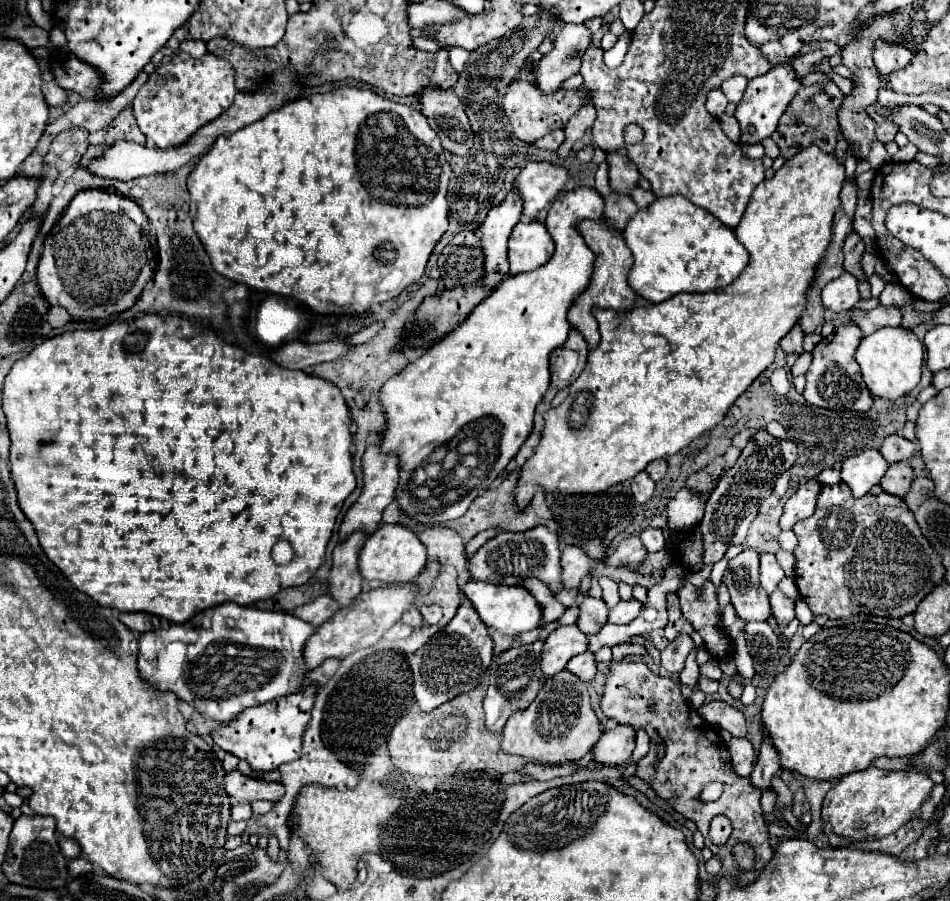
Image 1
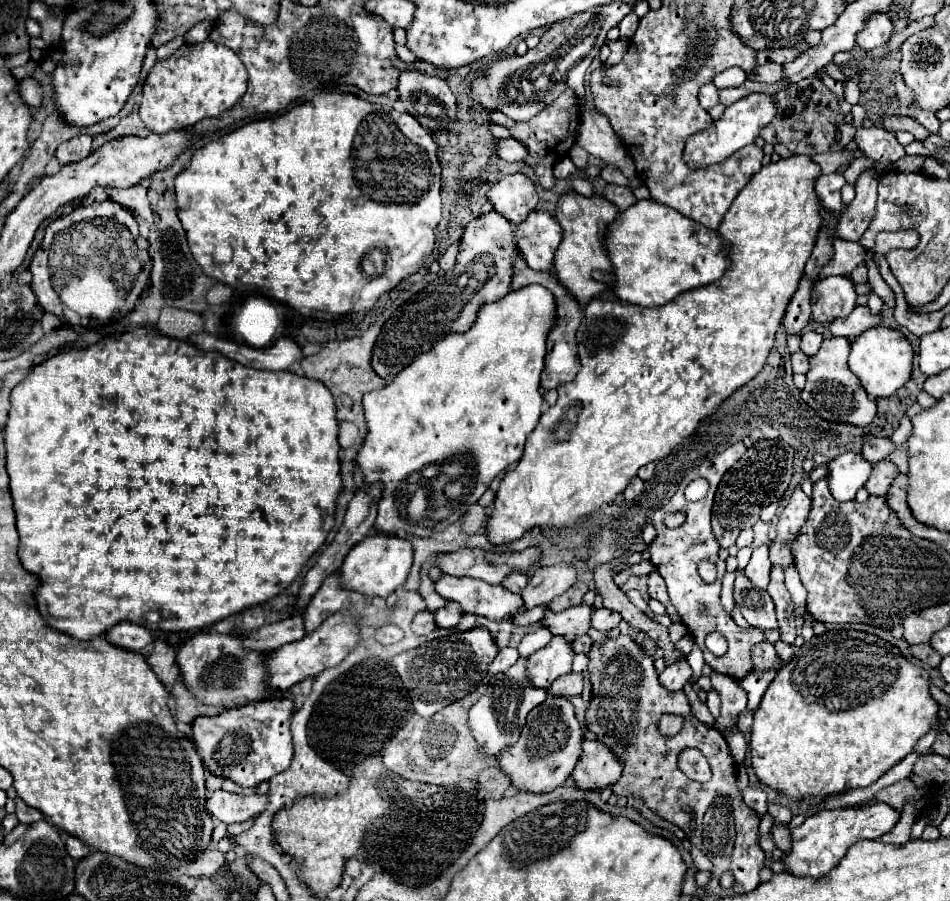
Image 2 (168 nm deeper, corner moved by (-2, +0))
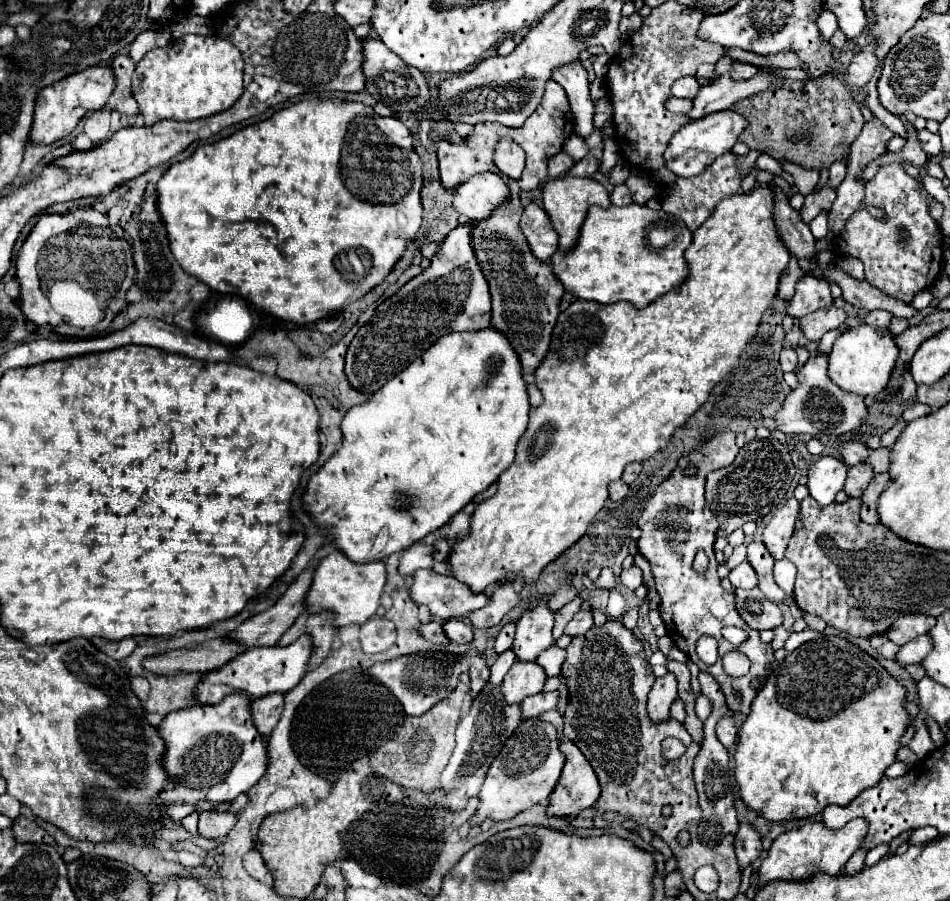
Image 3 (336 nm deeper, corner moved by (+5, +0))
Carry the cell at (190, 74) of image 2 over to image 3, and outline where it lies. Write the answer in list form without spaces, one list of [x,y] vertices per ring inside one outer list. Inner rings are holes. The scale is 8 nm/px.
[[[185,35],[181,39],[171,39],[165,47],[149,51],[135,67],[133,73],[133,97],[139,103],[145,125],[153,125],[163,119],[173,121],[195,121],[229,109],[243,93],[243,57],[241,51],[215,35]]]

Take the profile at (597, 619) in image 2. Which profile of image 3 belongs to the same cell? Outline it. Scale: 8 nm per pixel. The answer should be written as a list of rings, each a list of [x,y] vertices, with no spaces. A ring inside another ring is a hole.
[[[577,611],[573,619],[565,625],[565,635],[575,637],[575,635],[585,635],[593,625],[593,615],[591,611]]]

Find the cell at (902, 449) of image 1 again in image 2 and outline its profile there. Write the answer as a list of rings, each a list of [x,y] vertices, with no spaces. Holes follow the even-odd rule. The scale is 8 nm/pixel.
[[[874,437],[874,439],[868,439],[862,447],[862,455],[864,459],[868,459],[870,463],[878,463],[878,461],[884,461],[892,451],[896,449],[896,445],[888,439],[888,437]]]

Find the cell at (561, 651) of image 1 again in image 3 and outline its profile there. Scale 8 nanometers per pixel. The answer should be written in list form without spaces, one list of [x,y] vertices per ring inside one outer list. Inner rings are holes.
[[[515,661],[501,685],[503,699],[509,705],[521,703],[525,697],[541,693],[545,681],[547,681],[547,675],[537,663]]]

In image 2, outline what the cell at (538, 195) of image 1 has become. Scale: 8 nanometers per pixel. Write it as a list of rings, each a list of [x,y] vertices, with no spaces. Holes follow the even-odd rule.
[[[514,173],[500,179],[486,195],[492,201],[494,209],[510,219],[514,227],[520,225],[532,211],[536,211],[536,205],[540,201],[536,185],[524,173]]]

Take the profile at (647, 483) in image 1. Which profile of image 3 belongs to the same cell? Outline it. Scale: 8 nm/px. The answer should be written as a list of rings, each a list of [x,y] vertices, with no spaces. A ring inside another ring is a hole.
[[[621,479],[609,483],[609,499],[611,499],[611,501],[623,499],[623,497],[627,495],[627,491],[629,491],[629,485],[627,485],[625,481],[621,481]]]

